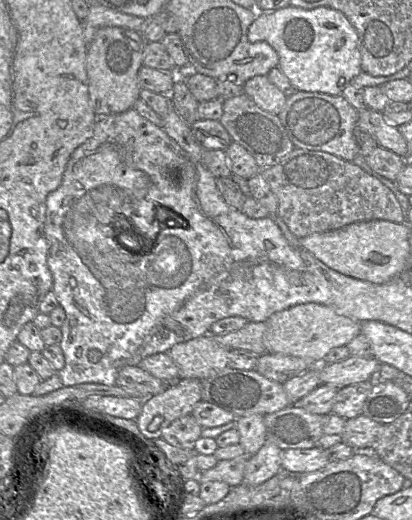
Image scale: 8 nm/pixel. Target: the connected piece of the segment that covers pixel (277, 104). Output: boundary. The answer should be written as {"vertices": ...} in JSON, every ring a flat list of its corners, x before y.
{"vertices":[[267,75,250,78,243,84,243,89,257,106,274,115,282,111,288,98,269,81]]}

